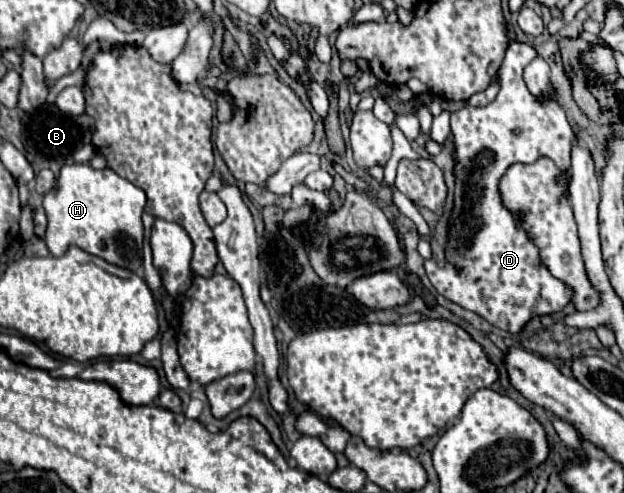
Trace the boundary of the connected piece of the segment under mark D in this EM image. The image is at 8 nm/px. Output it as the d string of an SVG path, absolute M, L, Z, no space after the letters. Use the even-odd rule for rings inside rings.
M511 42L505 54L505 60L499 68L501 90L497 98L483 108L465 106L451 114L451 134L455 142L457 164L455 164L455 208L449 220L449 242L445 250L447 264L439 266L435 260L425 260L427 276L441 296L449 298L451 302L471 312L477 312L479 316L489 320L493 326L509 334L517 334L531 316L559 312L571 300L571 290L561 280L555 280L551 272L547 272L547 268L543 268L535 244L527 240L527 234L519 234L519 218L517 214L503 208L499 200L499 188L497 188L503 172L515 162L531 164L539 156L547 156L547 158L553 158L553 162L565 172L571 166L569 152L571 152L571 146L577 142L577 136L571 130L565 112L555 100L539 102L537 98L533 98L523 80L523 68L535 56L537 52L533 46L523 44L523 42ZM515 128L519 128L521 134L515 134Z

